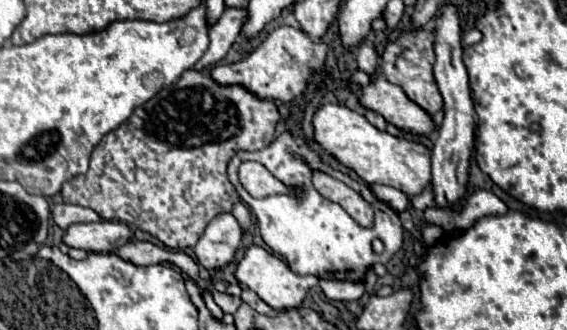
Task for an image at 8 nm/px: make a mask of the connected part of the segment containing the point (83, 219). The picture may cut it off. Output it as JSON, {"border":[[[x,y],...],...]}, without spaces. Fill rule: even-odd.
{"border":[[[57,203],[53,209],[51,209],[51,215],[53,215],[53,221],[61,227],[61,229],[67,229],[69,225],[73,223],[91,223],[97,222],[101,218],[95,211],[91,209],[85,209],[85,207],[79,207],[79,205],[67,205],[67,203]]]}

